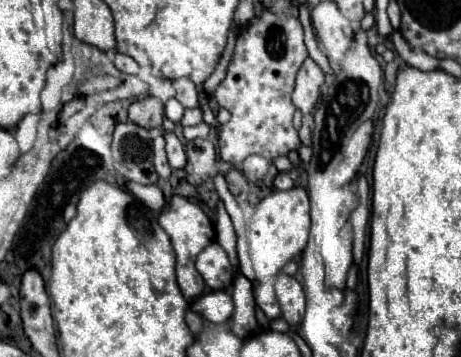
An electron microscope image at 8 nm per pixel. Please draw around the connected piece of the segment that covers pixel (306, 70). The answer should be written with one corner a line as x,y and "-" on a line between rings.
307,58
297,74
297,86
293,90
293,104
301,110
305,120
311,118
311,114
315,110
321,84
323,84
321,68
311,58

